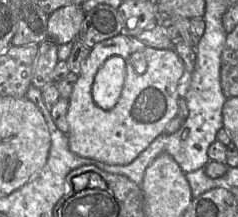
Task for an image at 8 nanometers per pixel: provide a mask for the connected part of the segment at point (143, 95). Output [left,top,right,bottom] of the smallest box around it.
[67,33,184,165]

